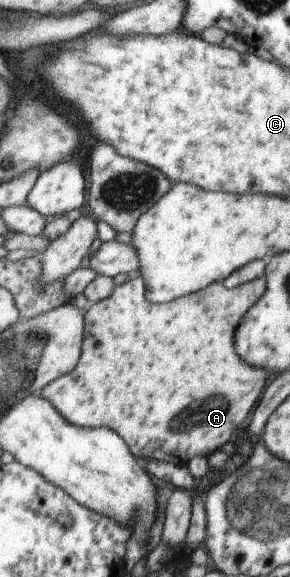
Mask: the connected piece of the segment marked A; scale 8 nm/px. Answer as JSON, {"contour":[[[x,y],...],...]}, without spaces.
{"contour":[[[139,274],[128,278],[124,284],[114,288],[109,298],[101,300],[96,304],[89,305],[85,309],[84,314],[84,332],[82,338],[82,346],[80,349],[80,358],[73,373],[64,377],[57,378],[51,382],[45,389],[42,389],[39,396],[43,396],[45,400],[49,400],[56,408],[57,412],[75,426],[95,429],[99,427],[107,427],[119,434],[125,440],[125,443],[132,450],[132,454],[140,458],[153,459],[161,462],[169,462],[178,466],[187,467],[193,458],[206,456],[215,453],[221,446],[233,440],[238,431],[242,430],[247,423],[249,412],[255,408],[263,387],[267,384],[269,374],[263,368],[255,368],[249,366],[247,362],[243,362],[237,352],[235,352],[234,334],[239,322],[243,316],[249,311],[249,308],[261,298],[266,290],[265,276],[255,278],[253,282],[247,282],[233,289],[227,289],[223,282],[218,281],[209,284],[205,289],[181,296],[180,298],[171,300],[167,303],[152,303],[147,297],[147,283]]]}

